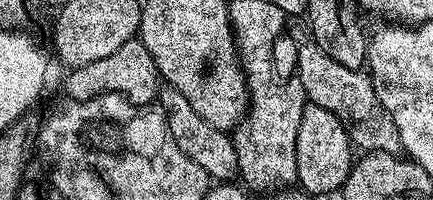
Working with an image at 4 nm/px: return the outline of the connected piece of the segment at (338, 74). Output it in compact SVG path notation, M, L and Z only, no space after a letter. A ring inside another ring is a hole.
M290 21L287 26L287 38L288 34L293 41L293 50L297 53L295 78L303 84L306 99L314 106L327 108L327 112L334 114L340 122L348 124L349 141L354 147L365 152L382 150L388 154L401 154L399 128L395 128L391 116L375 96L373 80L368 73L343 68L343 64L331 60L331 56L327 56L327 52L319 48L315 36L309 31L308 21Z

